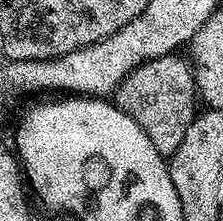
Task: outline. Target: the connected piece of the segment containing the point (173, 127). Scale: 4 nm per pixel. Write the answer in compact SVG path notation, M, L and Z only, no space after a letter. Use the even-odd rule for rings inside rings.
M179 54L146 60L128 73L113 93L114 103L125 114L129 114L129 118L133 118L133 122L137 122L145 134L149 134L149 142L157 146L164 158L172 156L177 146L181 146L185 130L189 130L197 115L195 74L192 65L184 60Z

